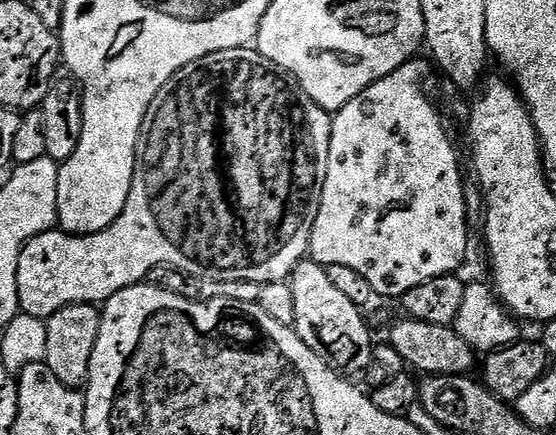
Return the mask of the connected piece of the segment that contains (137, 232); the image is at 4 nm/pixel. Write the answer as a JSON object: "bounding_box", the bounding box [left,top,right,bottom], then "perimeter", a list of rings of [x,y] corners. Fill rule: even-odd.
{"bounding_box":[18,46,333,320],"perimeter":[[[239,46],[233,50],[223,50],[202,56],[186,64],[154,96],[148,115],[144,121],[144,133],[140,135],[136,171],[130,188],[128,203],[123,212],[102,232],[93,234],[68,234],[65,230],[48,230],[34,236],[22,248],[18,260],[18,300],[23,313],[47,320],[54,312],[74,304],[103,304],[118,292],[131,286],[139,286],[160,267],[171,267],[197,280],[238,280],[239,282],[283,282],[291,279],[292,269],[305,261],[312,244],[314,220],[318,220],[318,208],[322,200],[322,184],[326,184],[326,172],[330,160],[330,136],[332,135],[333,115],[323,110],[301,86],[297,86],[289,75],[279,66],[275,66],[260,51],[248,46]]]}

